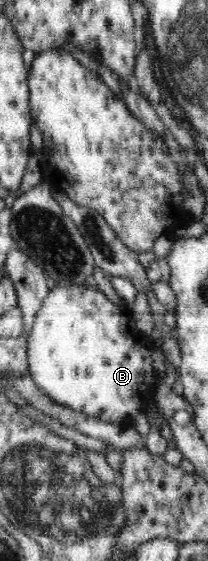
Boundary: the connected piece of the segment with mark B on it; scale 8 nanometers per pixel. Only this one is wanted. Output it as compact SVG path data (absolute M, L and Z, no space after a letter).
M56 284L37 312L27 343L27 374L45 395L61 405L104 422L125 426L136 414L145 412L153 401L159 382L158 373L153 368L154 346L137 332L129 312L122 311L97 288Z

